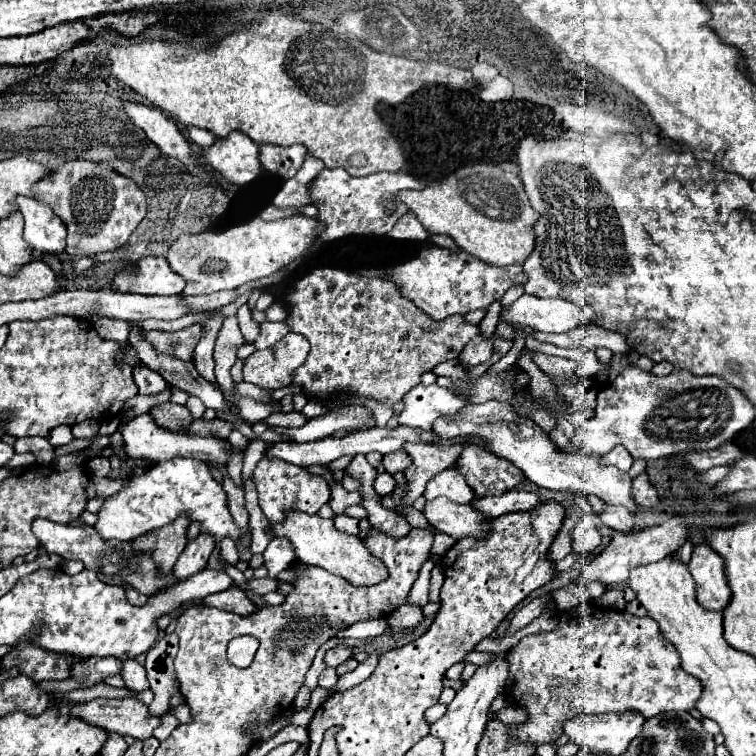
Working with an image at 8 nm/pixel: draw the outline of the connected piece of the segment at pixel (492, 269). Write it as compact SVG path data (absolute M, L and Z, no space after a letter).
M421 245L417 257L395 265L387 277L401 287L401 293L405 297L409 297L419 309L423 309L437 321L455 313L465 315L469 311L475 311L475 307L487 309L495 299L501 299L511 285L527 281L521 265L497 267L471 257L465 251L449 251L435 245Z

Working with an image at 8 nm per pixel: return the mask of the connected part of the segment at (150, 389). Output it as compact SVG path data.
M137 363L137 365L133 367L133 379L135 379L141 395L161 393L161 391L167 387L165 379L163 379L159 373L151 371L145 363Z

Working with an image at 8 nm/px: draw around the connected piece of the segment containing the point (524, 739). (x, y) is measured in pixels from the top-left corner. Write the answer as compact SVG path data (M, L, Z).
M592 603L562 612L557 629L523 637L509 653L505 697L511 705L527 711L527 721L509 725L509 739L535 747L555 743L563 735L563 725L579 713L639 711L643 717L655 717L663 711L693 711L703 687L699 679L683 673L679 666L679 654L673 645L659 637L659 625L651 617L637 617L627 611L601 611Z

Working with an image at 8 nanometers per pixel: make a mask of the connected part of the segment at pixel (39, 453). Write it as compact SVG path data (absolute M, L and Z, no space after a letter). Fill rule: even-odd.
M44 437L18 438L13 447L19 454L32 452L39 465L52 465L55 459L54 447Z

